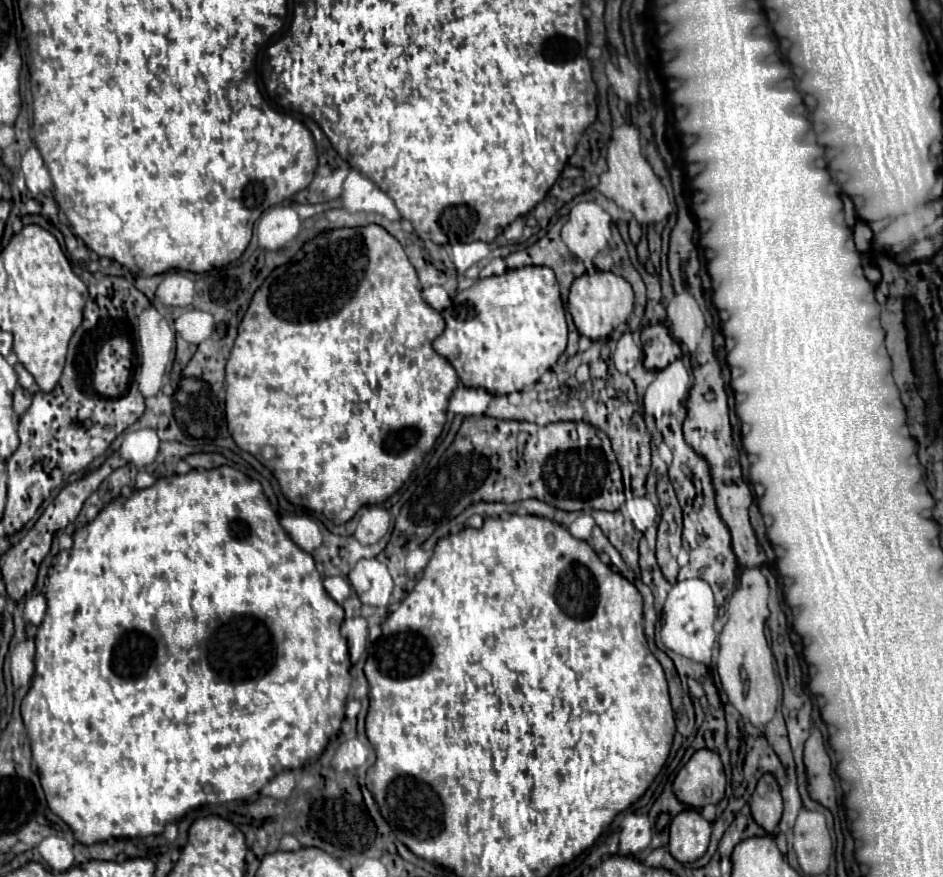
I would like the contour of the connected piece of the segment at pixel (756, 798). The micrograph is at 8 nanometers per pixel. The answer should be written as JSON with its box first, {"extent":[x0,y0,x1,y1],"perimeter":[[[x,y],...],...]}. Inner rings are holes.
{"extent":[750,774,782,832],"perimeter":[[[764,774],[750,798],[750,810],[754,820],[766,830],[774,832],[782,816],[780,786],[772,774]]]}

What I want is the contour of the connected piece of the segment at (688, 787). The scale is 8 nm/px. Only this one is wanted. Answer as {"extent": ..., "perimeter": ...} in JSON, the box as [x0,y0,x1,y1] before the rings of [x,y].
{"extent":[672,748,726,808],"perimeter":[[[708,748],[694,752],[688,764],[678,772],[672,790],[680,802],[692,808],[718,804],[726,790],[726,776],[720,756]]]}

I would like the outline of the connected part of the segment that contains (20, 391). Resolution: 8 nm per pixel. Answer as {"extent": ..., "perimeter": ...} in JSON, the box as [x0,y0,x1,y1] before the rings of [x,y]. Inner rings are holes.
{"extent":[14,386,32,416],"perimeter":[[[16,386],[16,390],[14,390],[14,412],[18,416],[22,416],[30,404],[32,404],[32,394],[28,390],[24,390],[22,386]]]}

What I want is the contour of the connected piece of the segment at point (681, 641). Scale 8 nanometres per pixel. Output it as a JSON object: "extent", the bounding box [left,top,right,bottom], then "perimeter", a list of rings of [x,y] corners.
{"extent":[660,578,718,666],"perimeter":[[[694,578],[694,580],[684,580],[674,584],[664,602],[664,626],[660,630],[664,646],[694,662],[702,662],[710,666],[712,646],[716,642],[716,632],[714,632],[716,614],[718,614],[718,608],[714,602],[714,594],[704,580]]]}

